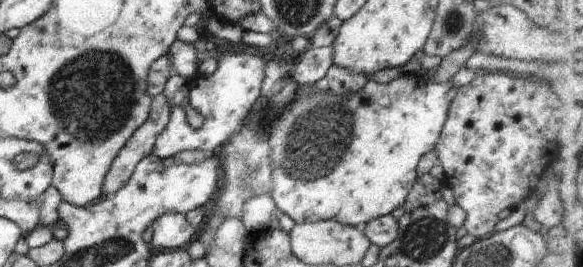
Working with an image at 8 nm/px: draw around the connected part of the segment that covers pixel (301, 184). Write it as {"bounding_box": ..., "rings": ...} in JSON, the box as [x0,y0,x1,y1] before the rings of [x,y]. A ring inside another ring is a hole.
{"bounding_box":[268,74,458,228],"rings":[[[403,74],[403,76],[387,84],[378,83],[375,80],[368,80],[359,92],[350,94],[348,97],[333,95],[332,93],[329,95],[321,95],[320,93],[313,95],[310,90],[310,85],[307,86],[308,92],[305,93],[305,96],[303,96],[302,86],[299,86],[291,104],[285,106],[280,112],[280,115],[276,118],[270,130],[270,138],[268,140],[270,142],[270,157],[272,160],[272,191],[270,192],[270,196],[274,200],[277,208],[279,208],[281,212],[285,212],[297,225],[301,223],[336,220],[341,224],[360,228],[370,220],[391,214],[395,208],[399,208],[399,206],[405,204],[406,196],[409,194],[412,184],[418,177],[416,168],[419,161],[423,158],[423,155],[433,151],[434,146],[441,136],[451,99],[455,96],[458,89],[452,85],[452,80],[438,83],[427,74]],[[381,96],[387,96],[387,98],[391,100],[391,104],[389,104],[389,106],[379,104],[377,100],[379,100]]]}

